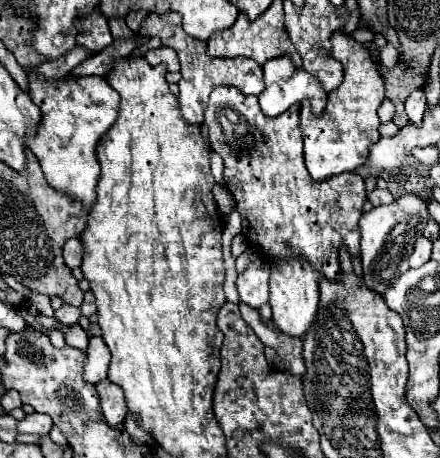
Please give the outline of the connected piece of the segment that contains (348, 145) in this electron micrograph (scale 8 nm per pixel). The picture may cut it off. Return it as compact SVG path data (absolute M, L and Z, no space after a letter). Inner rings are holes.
M336 31L330 41L332 41L332 55L344 65L344 81L338 89L334 89L328 95L328 105L322 111L322 115L312 113L309 101L303 101L300 109L300 127L304 133L304 159L306 159L306 167L312 175L312 179L316 179L316 181L322 181L330 175L338 175L338 173L354 171L356 167L362 167L366 163L368 153L370 153L370 147L380 139L380 135L378 135L380 119L376 115L376 109L380 107L380 103L384 99L384 79L380 75L380 69L374 61L370 47L354 41L350 35L346 35L342 31Z

